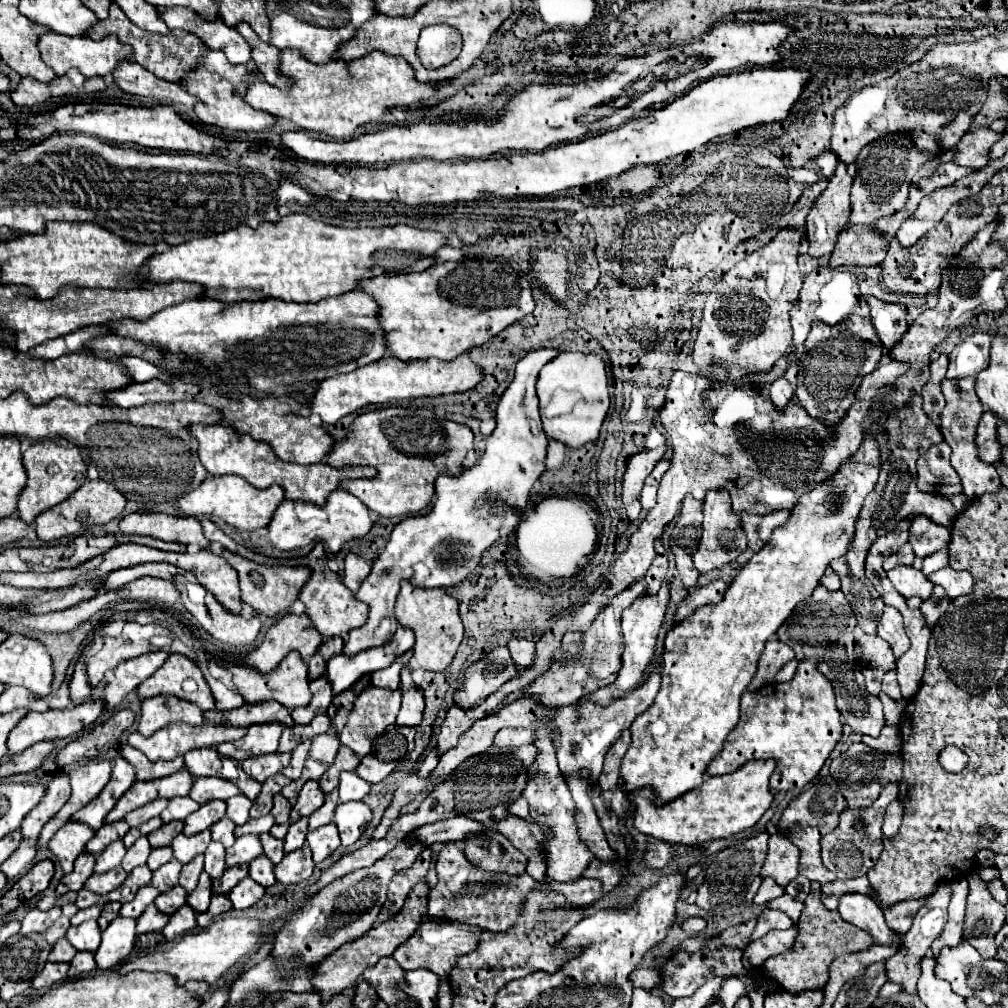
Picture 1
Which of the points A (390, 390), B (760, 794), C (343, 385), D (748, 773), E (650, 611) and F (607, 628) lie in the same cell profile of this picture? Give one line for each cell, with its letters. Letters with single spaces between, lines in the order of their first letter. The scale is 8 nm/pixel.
A C
B D
E
F

